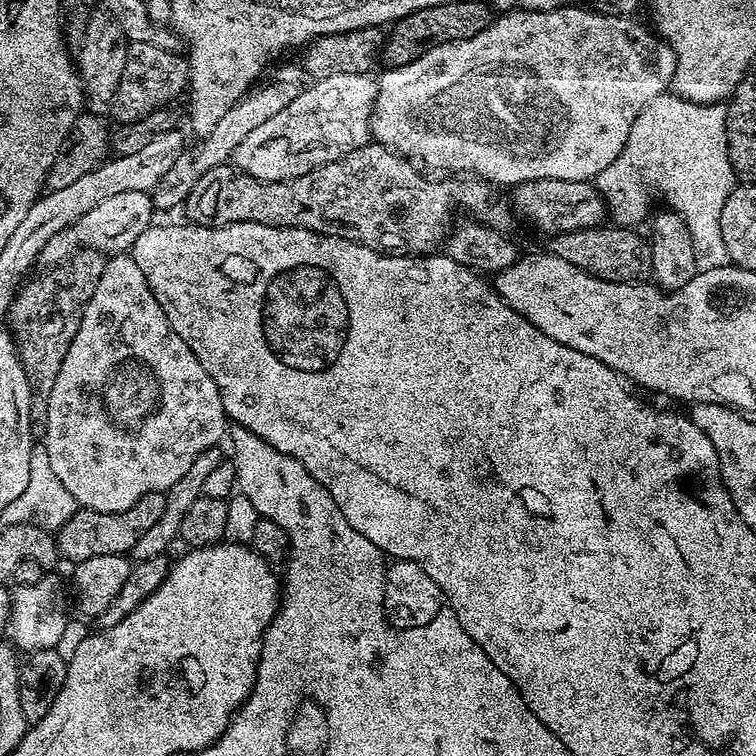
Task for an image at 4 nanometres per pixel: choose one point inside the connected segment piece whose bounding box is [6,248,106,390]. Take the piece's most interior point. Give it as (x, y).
(45, 314)

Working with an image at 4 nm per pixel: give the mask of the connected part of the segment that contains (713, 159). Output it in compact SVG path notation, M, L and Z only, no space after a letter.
M661 92L642 108L618 158L600 172L596 179L605 207L610 211L611 221L617 227L632 228L644 218L646 220L652 194L658 192L667 203L665 205L686 224L694 246L696 268L702 272L727 267L730 262L720 224L722 207L736 187L736 175L729 160L725 134L726 112L727 107L723 103L696 104L681 99L674 92Z

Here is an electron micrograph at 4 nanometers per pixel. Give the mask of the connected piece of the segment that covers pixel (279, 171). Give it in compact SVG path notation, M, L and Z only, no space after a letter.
M329 72L313 79L312 88L305 87L286 110L242 138L234 153L235 159L240 159L240 171L259 180L293 180L369 143L376 96L382 90L372 78L363 72Z

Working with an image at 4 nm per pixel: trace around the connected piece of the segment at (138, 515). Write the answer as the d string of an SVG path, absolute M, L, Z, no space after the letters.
M147 492L134 506L124 512L99 512L95 506L81 507L58 529L58 552L70 562L97 557L100 554L128 554L132 547L158 521L165 519L170 500L163 492Z

